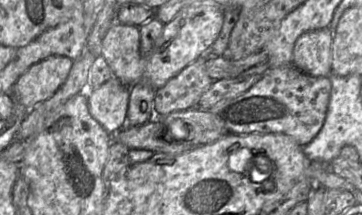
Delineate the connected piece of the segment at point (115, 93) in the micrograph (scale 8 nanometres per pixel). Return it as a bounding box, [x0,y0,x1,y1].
[88,77,130,135]

